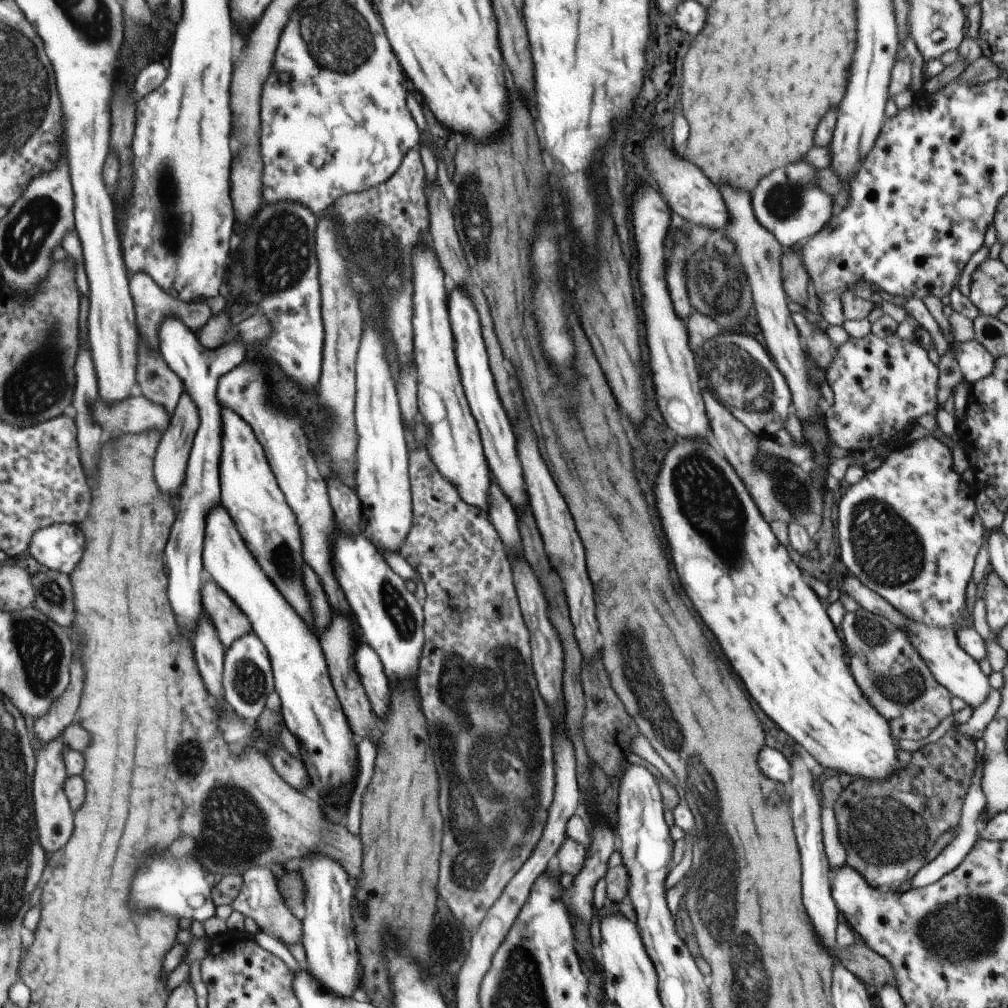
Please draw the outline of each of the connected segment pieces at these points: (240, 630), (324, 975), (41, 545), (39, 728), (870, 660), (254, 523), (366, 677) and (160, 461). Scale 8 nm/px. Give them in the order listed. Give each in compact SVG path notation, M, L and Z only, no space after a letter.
M208 582L204 586L204 610L216 618L215 627L218 628L219 637L225 650L237 639L254 630L250 619L228 598L220 586Z
M310 858L310 868L302 870L302 878L306 882L306 896L301 913L307 962L305 970L330 992L338 994L340 998L350 998L360 984L360 964L350 914L354 888L350 886L344 868L330 858Z
M58 523L38 530L31 538L30 556L50 570L70 574L84 552L84 536L72 524Z
M76 660L76 666L72 666L72 686L61 694L51 706L50 710L39 716L33 724L33 736L38 738L42 746L49 743L76 718L76 710L80 704L80 692L82 692L82 682L84 682L84 672L82 664Z
M858 608L855 612L847 612L844 615L842 636L850 652L850 670L856 684L878 714L888 721L895 740L924 740L932 728L936 728L946 716L954 713L956 706L950 702L951 692L934 678L905 632L893 622L866 609Z
M222 408L224 414L224 470L219 469L220 478L224 478L224 506L228 506L228 514L236 518L236 526L244 530L244 538L248 538L248 546L256 550L256 558L264 562L264 572L268 578L272 578L274 586L284 594L284 598L294 606L294 610L312 626L312 616L310 616L310 604L304 592L302 584L302 566L304 566L304 556L302 556L302 540L300 540L300 530L296 524L296 516L290 510L290 506L284 500L284 494L280 492L276 478L268 466L266 454L256 440L252 428L230 408Z
M358 642L358 648L356 648L356 670L360 674L360 680L362 680L362 686L372 702L372 708L376 712L376 716L380 720L386 718L386 712L390 710L390 682L388 678L384 676L384 670L382 670L382 662L378 658L378 654L366 644L366 642Z
M184 390L172 416L172 426L168 426L164 432L164 446L160 446L160 454L156 454L156 478L160 478L160 486L172 494L176 494L184 482L184 472L198 424L198 408Z

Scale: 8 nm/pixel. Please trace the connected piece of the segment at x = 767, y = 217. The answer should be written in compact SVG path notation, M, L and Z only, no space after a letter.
M806 162L790 164L762 178L751 192L751 203L758 222L783 246L794 247L800 240L819 233L833 215L833 198L821 190L816 172Z

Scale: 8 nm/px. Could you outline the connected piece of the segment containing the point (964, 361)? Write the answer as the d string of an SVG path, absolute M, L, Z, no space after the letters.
M975 338L958 343L953 349L954 356L962 371L964 381L971 386L983 379L994 368L995 356L988 352Z

